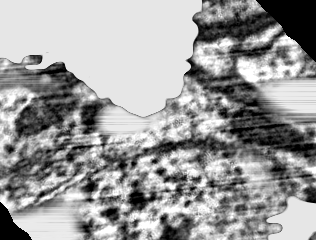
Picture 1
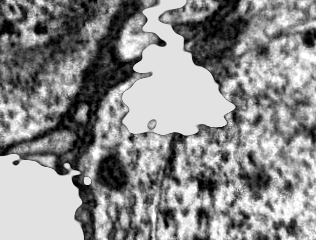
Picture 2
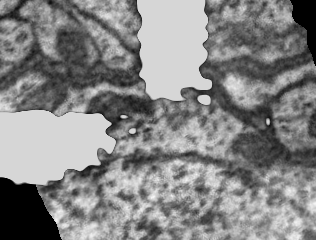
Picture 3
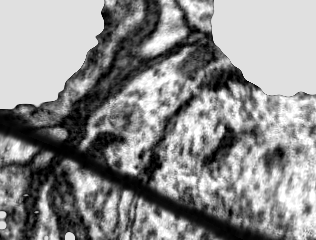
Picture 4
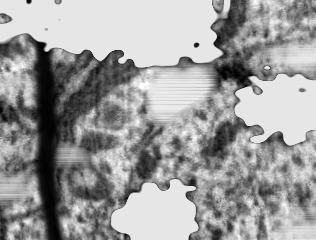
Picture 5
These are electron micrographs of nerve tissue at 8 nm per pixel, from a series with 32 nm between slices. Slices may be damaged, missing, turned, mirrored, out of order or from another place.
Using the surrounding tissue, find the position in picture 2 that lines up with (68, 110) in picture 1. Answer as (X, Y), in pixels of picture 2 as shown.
(93, 189)

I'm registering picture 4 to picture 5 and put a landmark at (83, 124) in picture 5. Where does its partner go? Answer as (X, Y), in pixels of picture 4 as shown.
(99, 124)

